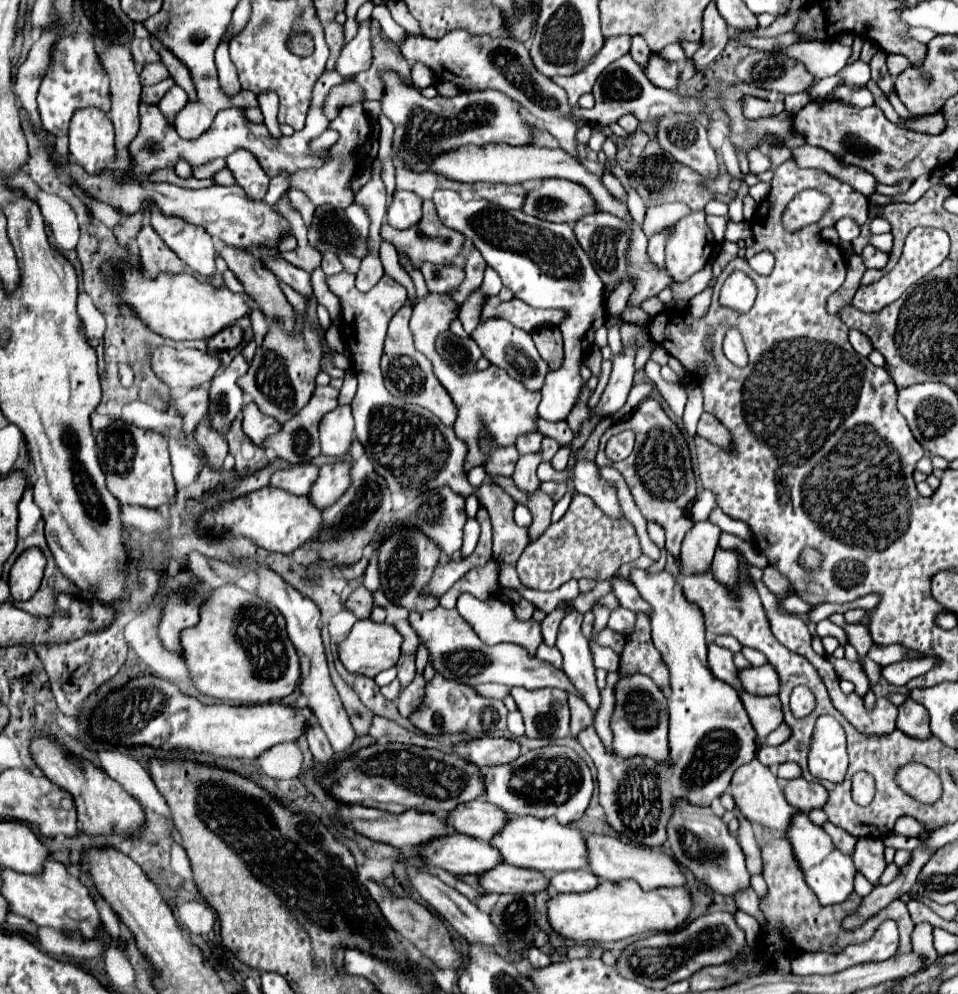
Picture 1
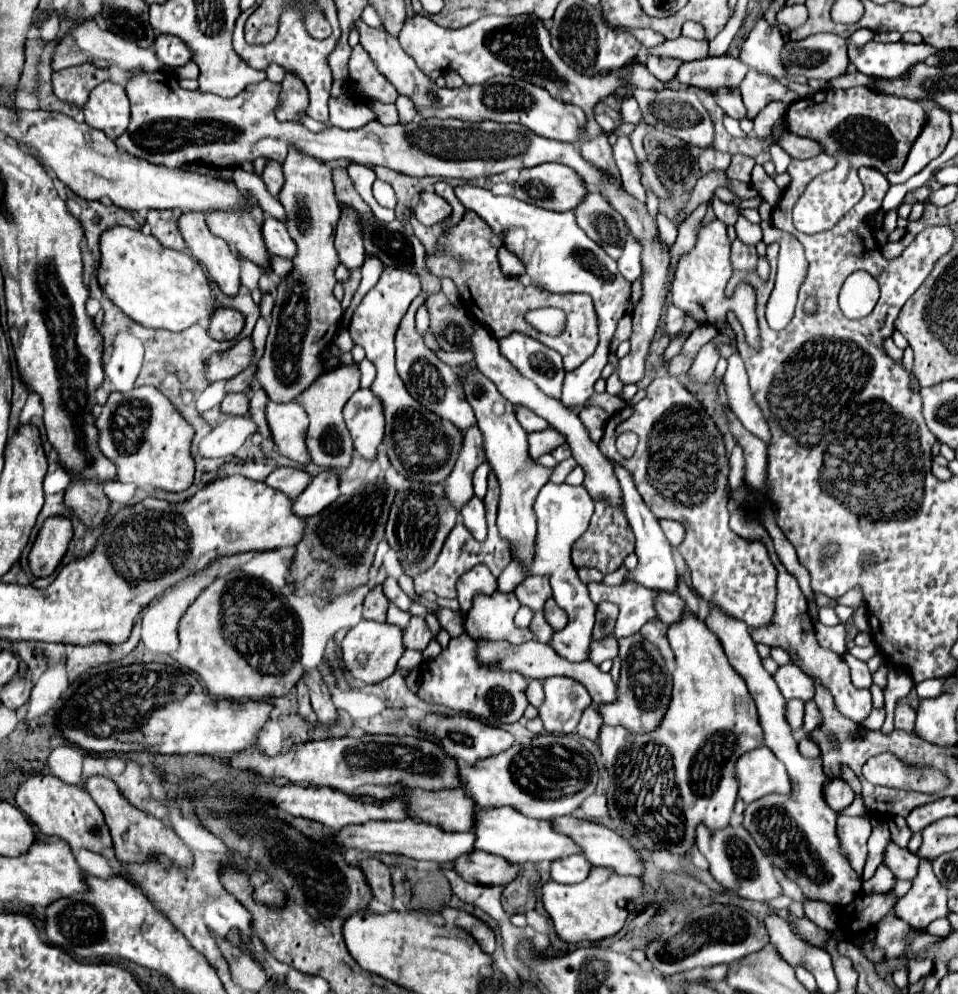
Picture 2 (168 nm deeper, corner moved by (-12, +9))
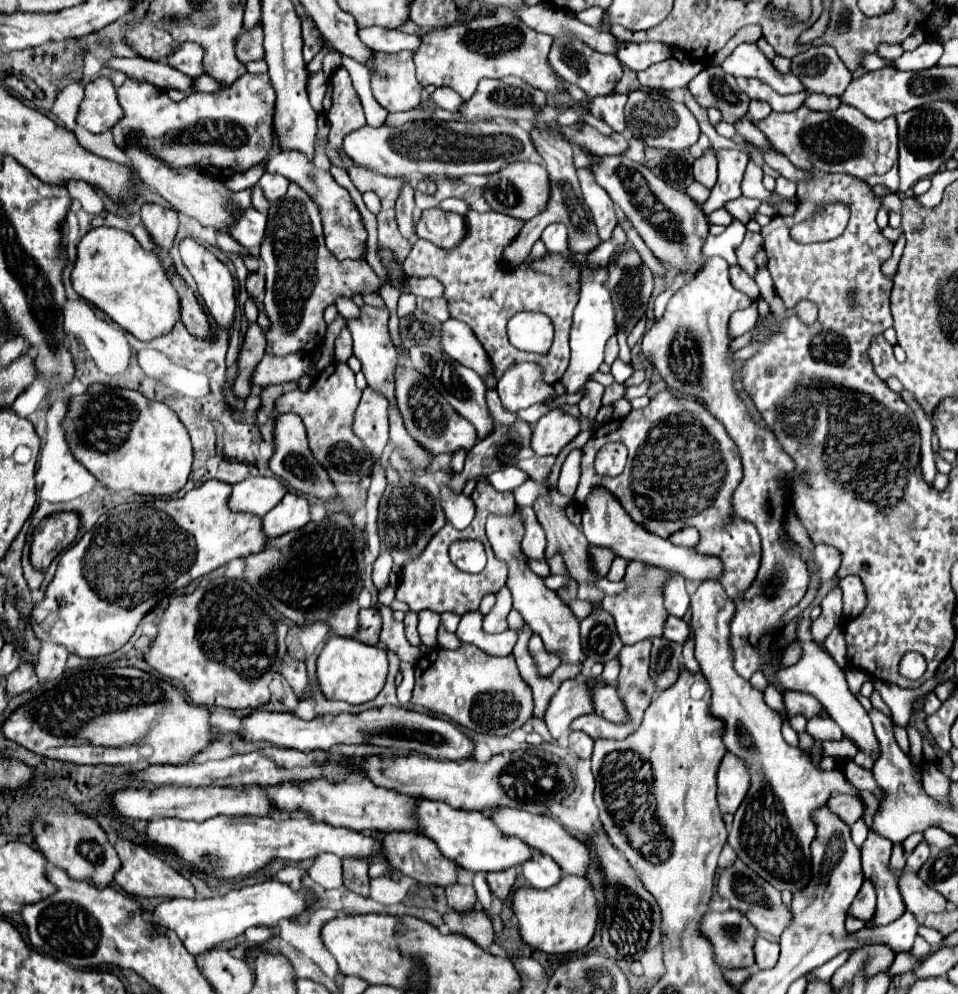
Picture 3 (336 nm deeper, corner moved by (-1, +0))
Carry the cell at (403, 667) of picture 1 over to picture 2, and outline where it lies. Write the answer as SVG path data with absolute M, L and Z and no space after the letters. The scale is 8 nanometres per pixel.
M412 616L410 626L406 628L406 634L404 634L404 646L412 648L412 650L424 650L432 638L434 636L432 636L426 620L422 616Z

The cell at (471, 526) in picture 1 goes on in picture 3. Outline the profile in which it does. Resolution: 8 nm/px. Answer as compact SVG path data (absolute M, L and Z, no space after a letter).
M441 489L441 503L447 515L447 521L455 527L455 529L465 529L471 525L473 515L475 515L475 503L471 501L471 497L465 495L455 495L449 489Z

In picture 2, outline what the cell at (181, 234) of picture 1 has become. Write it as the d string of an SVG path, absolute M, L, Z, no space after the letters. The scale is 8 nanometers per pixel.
M182 214L178 228L190 254L206 266L208 276L218 284L218 288L226 296L236 296L240 288L240 260L222 238L208 230L204 214Z

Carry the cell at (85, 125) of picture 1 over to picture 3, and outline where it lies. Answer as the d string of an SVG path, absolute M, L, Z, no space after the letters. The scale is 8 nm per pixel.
M99 77L85 85L85 99L79 105L77 125L99 135L115 127L121 119L121 105L117 103L115 87L109 79Z

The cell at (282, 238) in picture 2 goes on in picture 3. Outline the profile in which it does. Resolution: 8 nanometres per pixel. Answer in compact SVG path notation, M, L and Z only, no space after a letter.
M249 207L247 211L239 213L241 217L237 223L231 227L229 235L239 241L247 249L255 249L261 245L261 239L265 239L265 225L267 225L267 215L259 213L257 209Z

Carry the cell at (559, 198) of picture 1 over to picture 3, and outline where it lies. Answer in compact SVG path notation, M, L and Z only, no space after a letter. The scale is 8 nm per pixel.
M511 163L499 173L489 175L489 183L483 191L487 203L497 213L505 213L509 217L517 217L521 221L529 221L541 211L545 211L545 205L549 203L549 179L543 165L535 163Z

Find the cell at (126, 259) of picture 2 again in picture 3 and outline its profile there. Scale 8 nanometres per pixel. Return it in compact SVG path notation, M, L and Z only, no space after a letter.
M97 227L89 231L79 247L71 273L73 289L89 303L107 313L119 327L139 341L167 335L179 321L181 301L171 283L171 275L153 251L145 251L139 241L121 229Z

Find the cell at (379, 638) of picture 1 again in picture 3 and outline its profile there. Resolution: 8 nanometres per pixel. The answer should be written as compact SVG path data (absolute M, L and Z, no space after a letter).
M331 637L317 659L317 677L321 691L329 699L347 703L367 703L379 695L387 677L387 653L381 647L369 647L357 639Z

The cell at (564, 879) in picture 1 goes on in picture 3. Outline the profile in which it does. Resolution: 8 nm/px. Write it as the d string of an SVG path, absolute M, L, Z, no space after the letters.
M539 853L523 863L523 877L535 889L549 889L561 881L563 871L557 867L557 863L553 863L553 859Z

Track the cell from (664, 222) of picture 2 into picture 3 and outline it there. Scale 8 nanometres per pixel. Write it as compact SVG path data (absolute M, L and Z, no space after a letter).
M612 384L606 387L602 397L602 405L609 405L613 401L623 398L624 394L625 387L623 387L623 384Z

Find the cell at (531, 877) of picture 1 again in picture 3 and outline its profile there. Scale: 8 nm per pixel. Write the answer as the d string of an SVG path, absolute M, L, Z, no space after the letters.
M373 831L375 839L379 839L383 843L383 853L389 859L389 863L399 869L403 875L413 877L419 883L425 885L453 885L457 881L457 873L459 867L457 863L453 863L451 859L447 859L445 855L441 855L437 843L433 843L433 839L429 839L427 835L415 835L415 833L379 833Z

